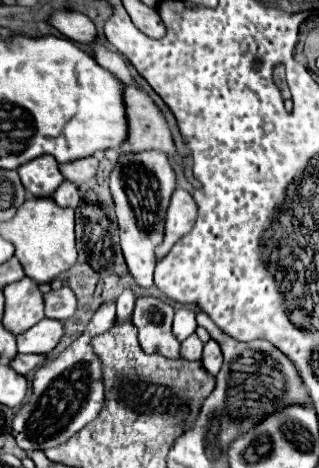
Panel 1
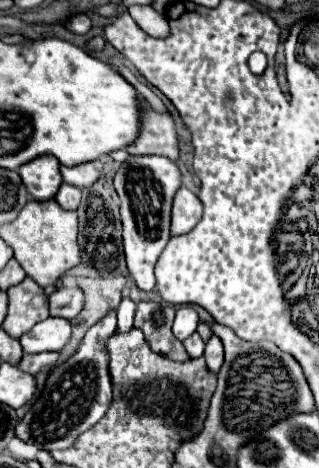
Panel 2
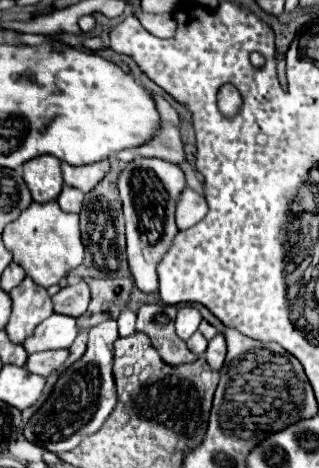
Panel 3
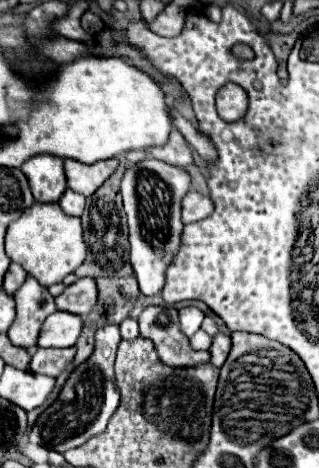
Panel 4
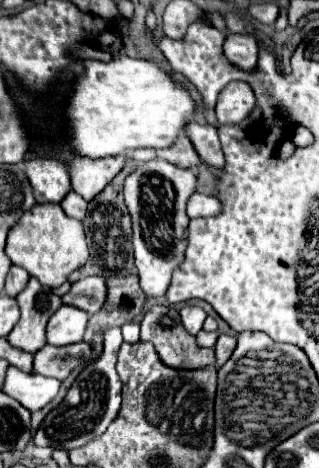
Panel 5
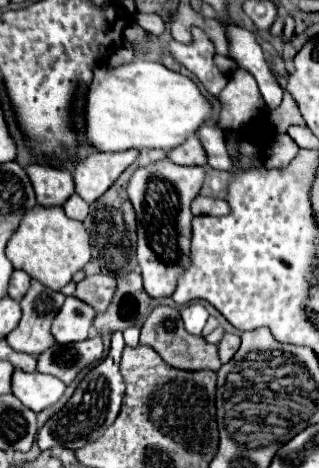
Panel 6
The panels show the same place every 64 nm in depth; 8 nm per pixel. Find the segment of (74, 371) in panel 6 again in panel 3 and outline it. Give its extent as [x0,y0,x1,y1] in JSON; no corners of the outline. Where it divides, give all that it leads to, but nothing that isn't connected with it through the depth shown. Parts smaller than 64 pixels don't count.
[26,350,68,376]

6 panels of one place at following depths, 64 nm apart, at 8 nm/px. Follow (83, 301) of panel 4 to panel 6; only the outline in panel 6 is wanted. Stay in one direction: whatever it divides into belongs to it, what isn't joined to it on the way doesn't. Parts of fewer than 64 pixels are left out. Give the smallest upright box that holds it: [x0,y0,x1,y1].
[74,274,118,312]

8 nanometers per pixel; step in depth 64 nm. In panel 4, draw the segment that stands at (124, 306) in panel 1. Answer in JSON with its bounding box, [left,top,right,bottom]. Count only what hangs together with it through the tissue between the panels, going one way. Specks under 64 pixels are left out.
[120,318,138,340]

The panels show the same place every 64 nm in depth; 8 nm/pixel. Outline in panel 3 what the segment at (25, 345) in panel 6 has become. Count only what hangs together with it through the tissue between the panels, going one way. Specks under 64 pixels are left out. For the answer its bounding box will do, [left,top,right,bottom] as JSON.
[6,276,54,344]

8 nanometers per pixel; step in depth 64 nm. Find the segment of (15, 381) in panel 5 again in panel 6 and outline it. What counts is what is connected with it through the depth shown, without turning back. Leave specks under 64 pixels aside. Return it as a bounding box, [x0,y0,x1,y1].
[12,370,66,412]

